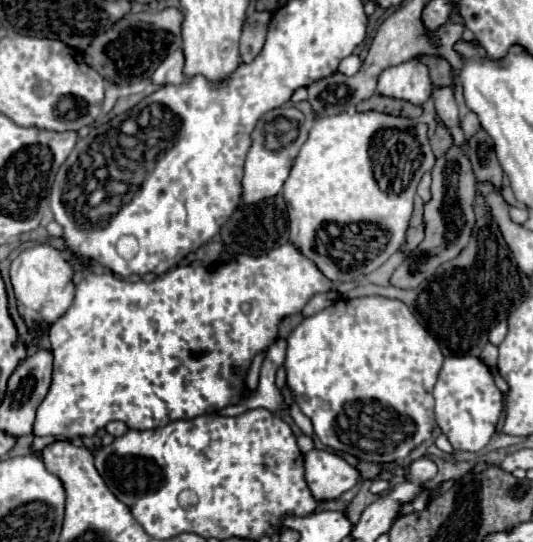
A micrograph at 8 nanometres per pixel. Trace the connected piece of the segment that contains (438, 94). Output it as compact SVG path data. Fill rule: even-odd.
M434 87L432 99L434 99L434 107L436 107L438 117L450 129L454 143L460 145L464 141L464 135L462 135L462 129L460 129L458 107L456 107L456 101L454 101L454 95L452 95L452 87Z

